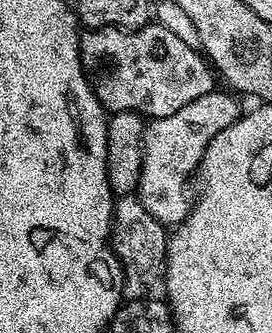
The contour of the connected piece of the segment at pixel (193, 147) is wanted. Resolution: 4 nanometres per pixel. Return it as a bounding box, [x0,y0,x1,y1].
[136,88,240,228]

